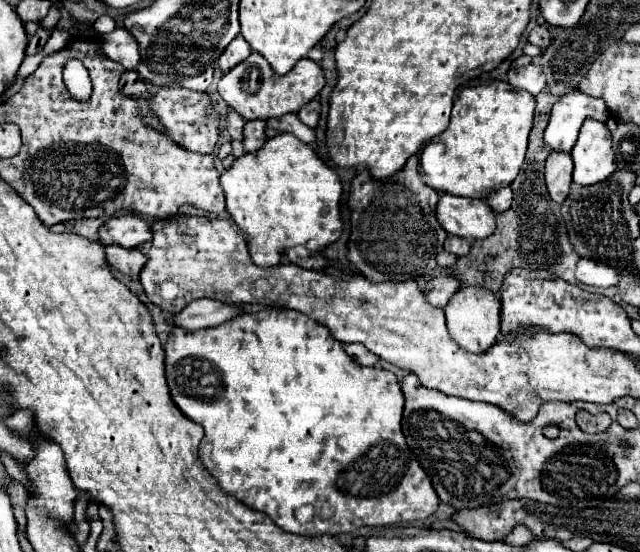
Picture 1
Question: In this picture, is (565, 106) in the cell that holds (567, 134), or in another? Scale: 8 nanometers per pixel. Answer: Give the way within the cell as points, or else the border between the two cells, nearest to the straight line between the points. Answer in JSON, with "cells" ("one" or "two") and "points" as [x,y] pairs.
{"cells":"one","points":[[558,120]]}

